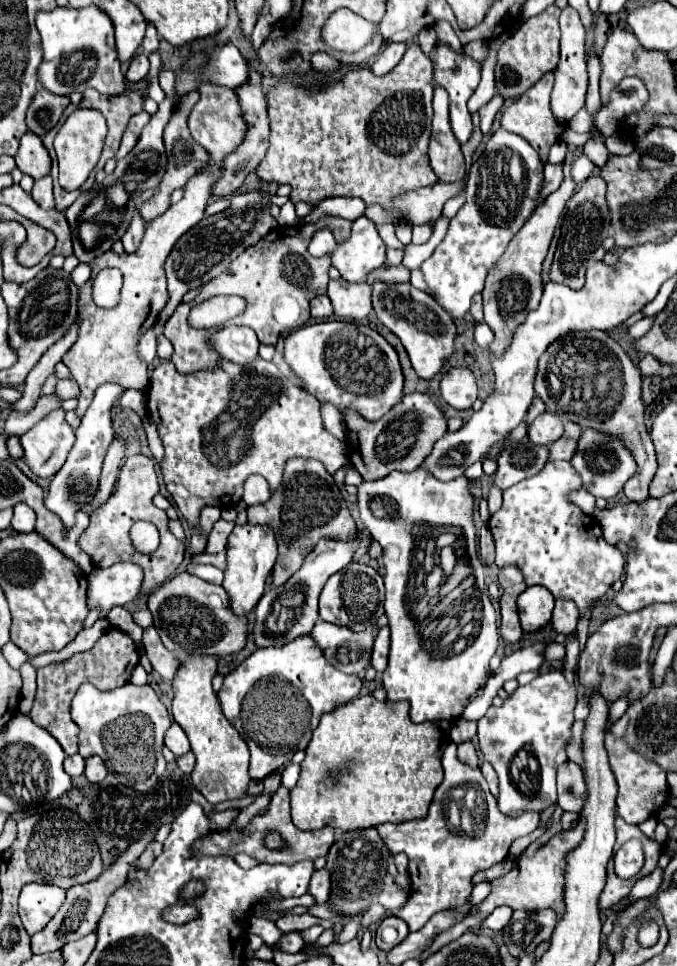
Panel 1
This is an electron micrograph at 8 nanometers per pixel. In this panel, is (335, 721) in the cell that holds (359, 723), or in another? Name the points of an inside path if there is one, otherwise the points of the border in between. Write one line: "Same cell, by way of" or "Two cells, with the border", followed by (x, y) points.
Same cell, by way of (347, 725)

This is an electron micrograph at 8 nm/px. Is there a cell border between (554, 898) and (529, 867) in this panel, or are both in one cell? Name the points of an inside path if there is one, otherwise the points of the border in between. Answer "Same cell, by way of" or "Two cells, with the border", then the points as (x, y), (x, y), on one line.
Same cell, by way of (546, 881)

